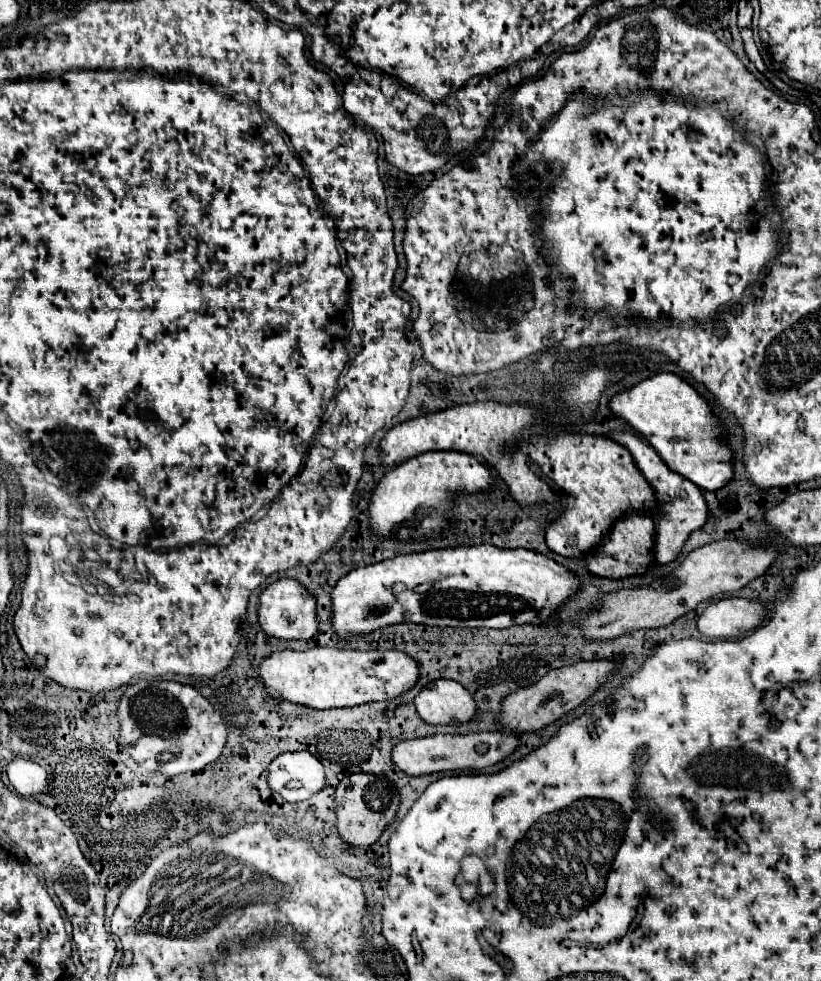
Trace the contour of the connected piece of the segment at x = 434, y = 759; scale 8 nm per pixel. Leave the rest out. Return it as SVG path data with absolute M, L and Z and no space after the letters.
M482 731L468 735L432 735L422 739L400 741L392 749L394 765L406 775L428 775L440 771L458 771L458 769L484 769L502 761L510 751L518 747L518 737L504 731Z

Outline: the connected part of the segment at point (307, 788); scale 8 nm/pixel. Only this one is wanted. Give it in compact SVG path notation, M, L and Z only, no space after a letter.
M308 751L282 753L268 767L268 785L288 803L310 799L324 785L324 767Z

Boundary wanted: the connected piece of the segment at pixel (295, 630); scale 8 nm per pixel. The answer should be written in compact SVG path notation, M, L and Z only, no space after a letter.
M282 577L270 583L260 593L260 609L258 609L258 623L262 631L276 639L304 639L310 641L318 631L316 621L316 601L314 597L300 585L296 579Z

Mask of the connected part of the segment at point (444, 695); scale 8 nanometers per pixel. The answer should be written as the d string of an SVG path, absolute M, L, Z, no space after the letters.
M438 679L422 689L416 695L414 705L418 715L432 725L466 723L476 711L472 695L452 679Z

